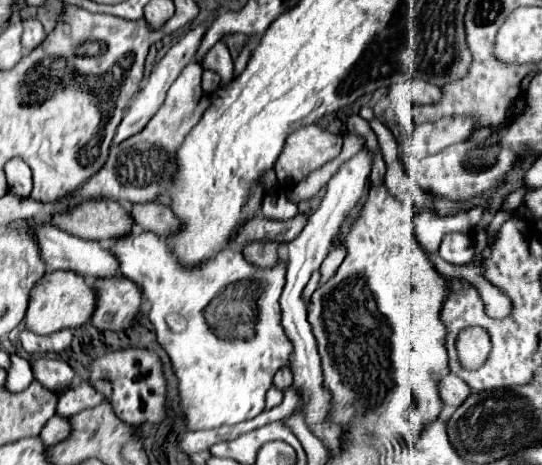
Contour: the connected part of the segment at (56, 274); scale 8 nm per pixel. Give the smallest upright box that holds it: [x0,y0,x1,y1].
[25,271,95,335]

